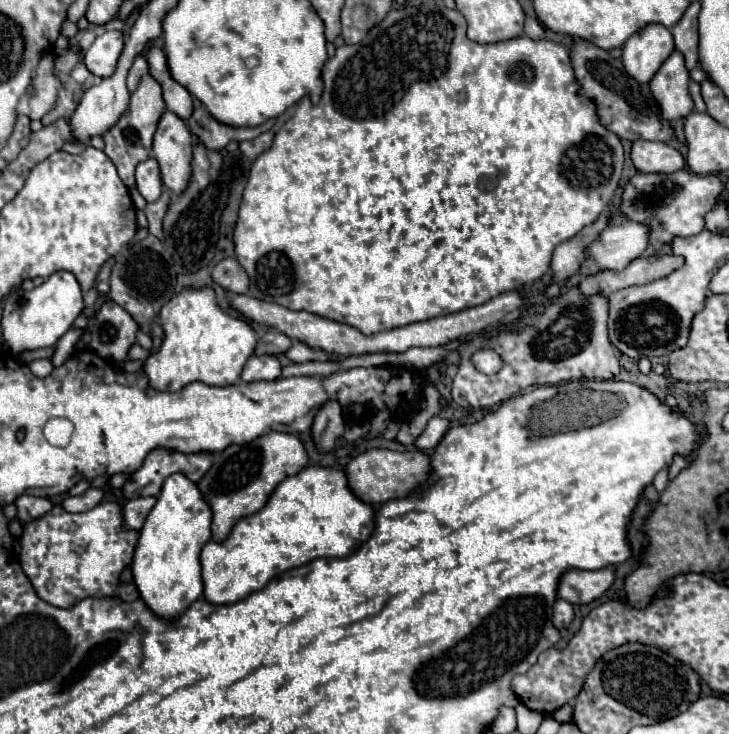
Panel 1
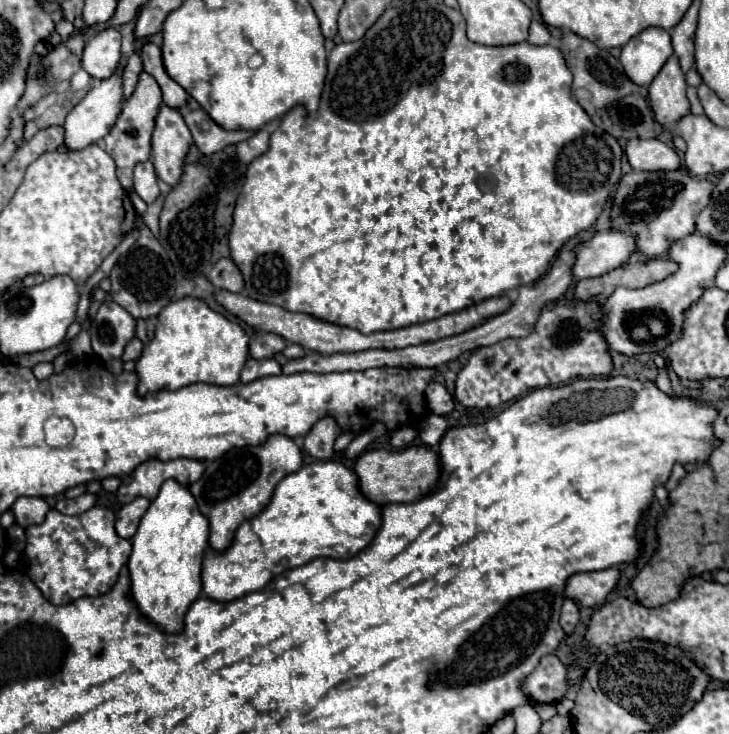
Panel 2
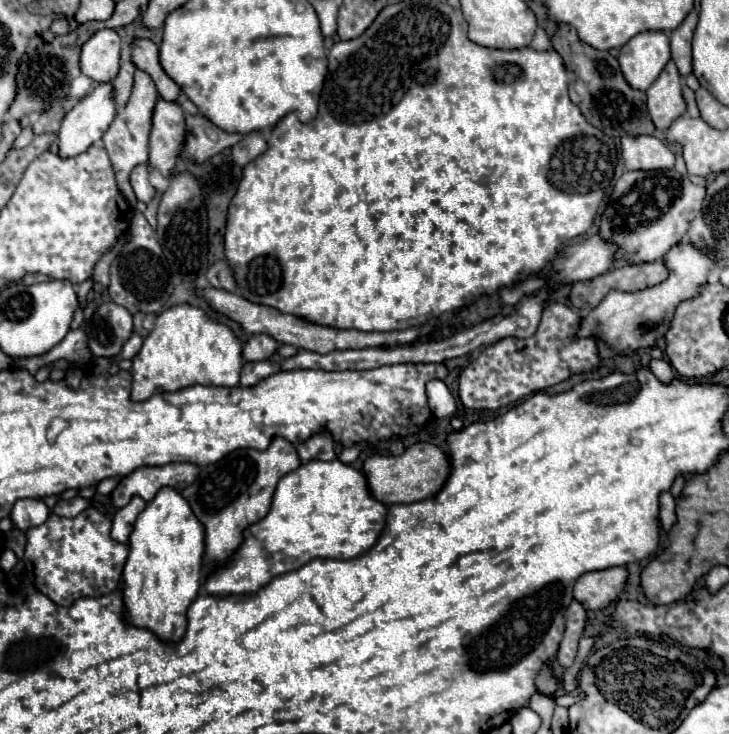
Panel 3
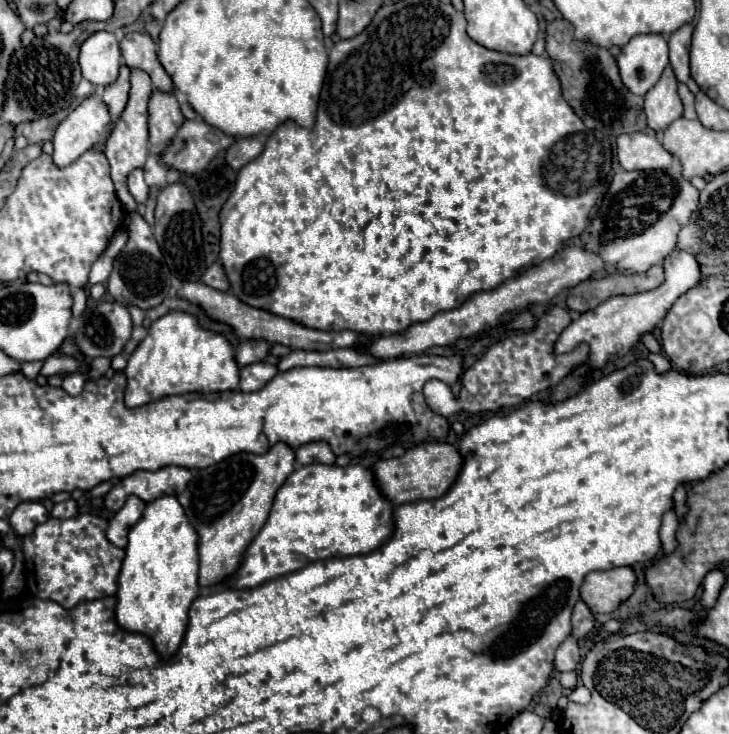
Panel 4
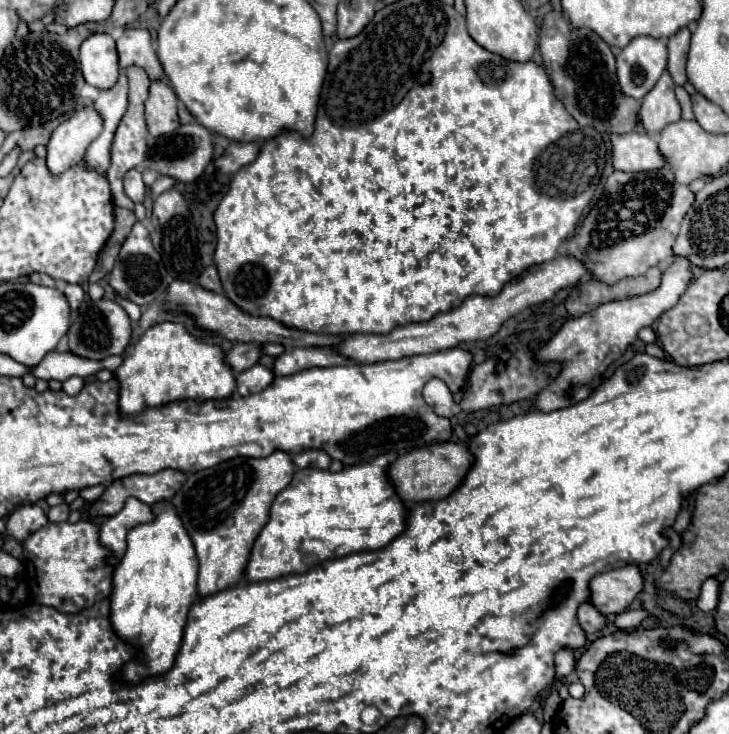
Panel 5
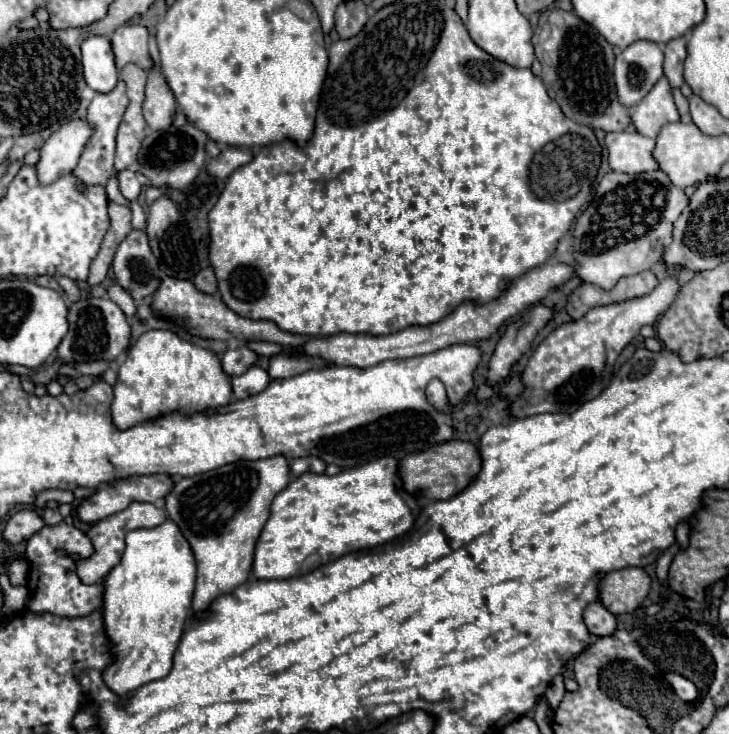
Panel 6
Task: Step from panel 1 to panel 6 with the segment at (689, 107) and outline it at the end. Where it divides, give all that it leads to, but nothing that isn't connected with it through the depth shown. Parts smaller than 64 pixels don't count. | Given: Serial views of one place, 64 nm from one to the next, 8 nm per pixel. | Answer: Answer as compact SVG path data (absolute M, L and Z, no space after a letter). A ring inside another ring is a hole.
M662 76L654 84L654 88L644 96L644 100L630 110L630 114L636 130L648 138L656 138L664 124L678 122L680 116L672 98L672 88L668 84L668 78Z

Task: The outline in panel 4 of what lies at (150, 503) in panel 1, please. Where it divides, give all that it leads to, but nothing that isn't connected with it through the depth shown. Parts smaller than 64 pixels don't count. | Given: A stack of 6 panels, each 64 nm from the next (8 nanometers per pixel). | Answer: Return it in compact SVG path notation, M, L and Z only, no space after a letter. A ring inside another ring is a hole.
M130 496L130 498L126 500L124 508L118 510L118 512L114 514L114 518L110 520L108 540L110 540L112 544L116 544L118 548L126 548L126 542L128 542L128 540L126 540L126 534L128 534L130 526L134 526L134 524L140 520L144 508L146 508L146 504L144 504L138 496Z

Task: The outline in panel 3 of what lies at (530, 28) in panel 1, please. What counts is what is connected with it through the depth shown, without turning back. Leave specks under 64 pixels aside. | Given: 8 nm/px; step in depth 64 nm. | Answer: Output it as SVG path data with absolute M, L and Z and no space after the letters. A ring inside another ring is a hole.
M538 27L536 32L531 42L531 47L538 51L548 50L549 46L552 45L550 37L540 27Z

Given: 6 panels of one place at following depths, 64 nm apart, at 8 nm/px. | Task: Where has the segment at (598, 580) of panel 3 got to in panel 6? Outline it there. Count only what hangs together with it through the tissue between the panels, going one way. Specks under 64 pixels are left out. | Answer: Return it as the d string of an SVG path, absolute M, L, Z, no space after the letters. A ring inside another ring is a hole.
M622 568L600 578L602 606L612 614L634 612L650 590L650 578L642 568Z

